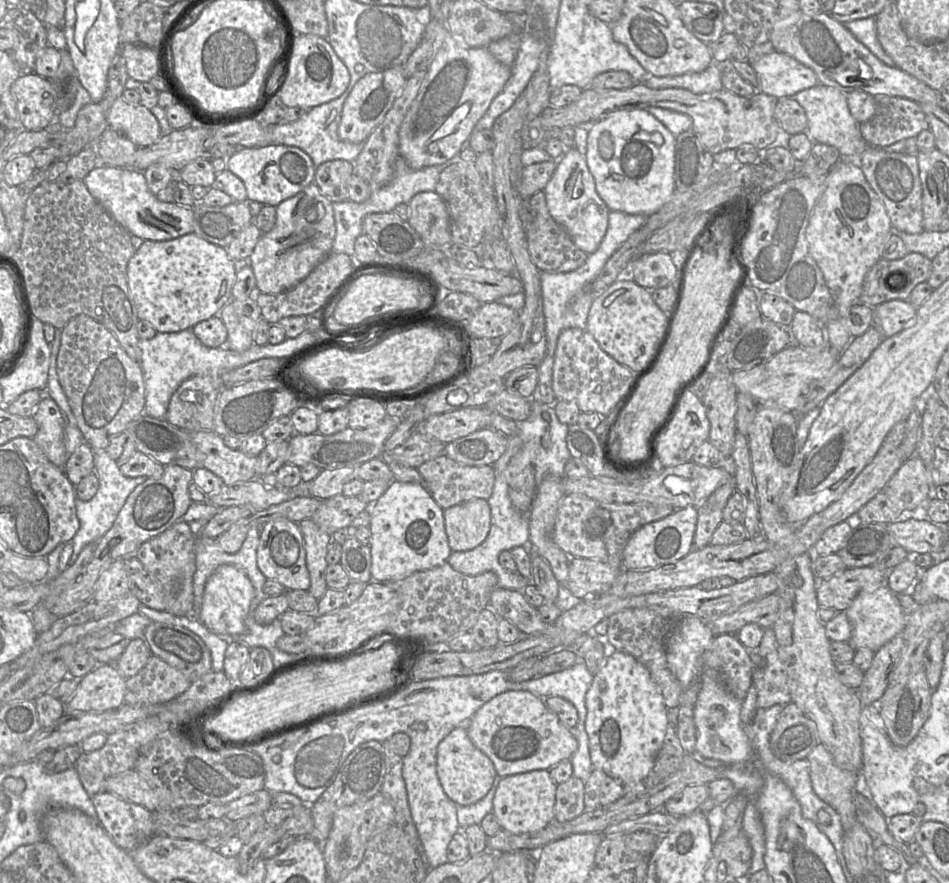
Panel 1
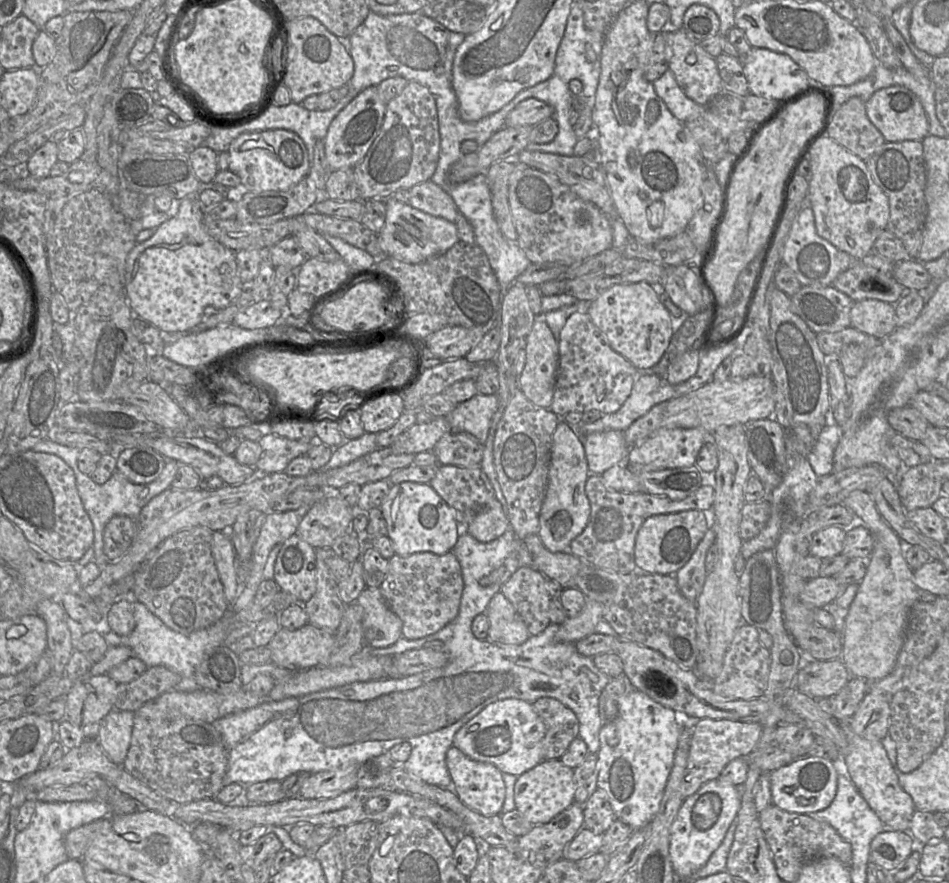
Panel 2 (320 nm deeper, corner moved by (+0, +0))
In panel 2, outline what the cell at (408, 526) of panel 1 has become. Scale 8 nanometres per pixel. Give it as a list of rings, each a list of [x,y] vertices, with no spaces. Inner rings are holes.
[[[401,482],[391,484],[380,506],[387,525],[387,536],[396,555],[409,556],[418,552],[443,555],[452,551],[462,526],[455,518],[454,510],[427,483]]]

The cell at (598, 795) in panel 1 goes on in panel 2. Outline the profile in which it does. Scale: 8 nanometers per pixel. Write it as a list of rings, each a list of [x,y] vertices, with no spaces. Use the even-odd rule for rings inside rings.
[[[597,789],[583,805],[584,827],[604,834],[615,819],[615,813],[604,791]]]

